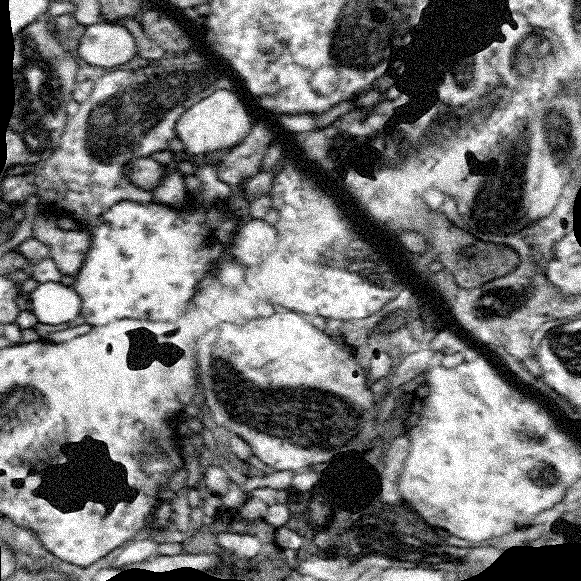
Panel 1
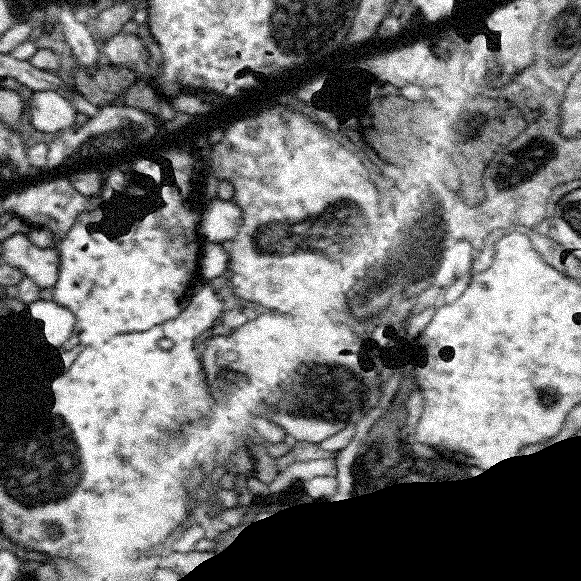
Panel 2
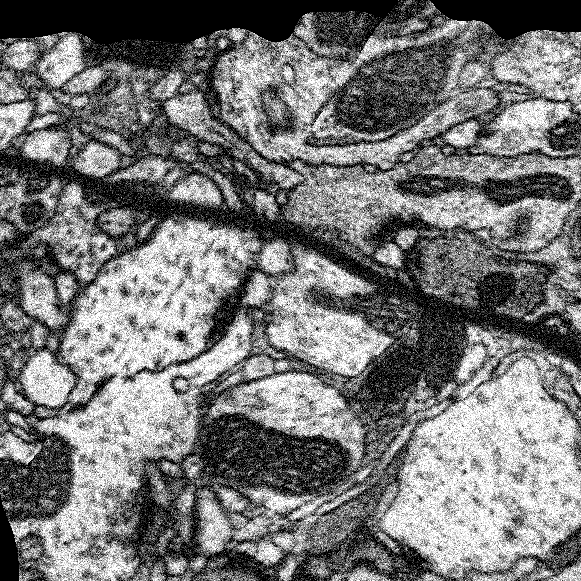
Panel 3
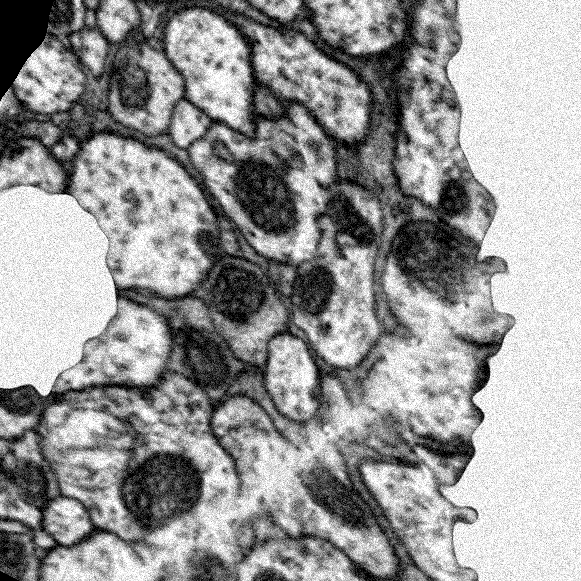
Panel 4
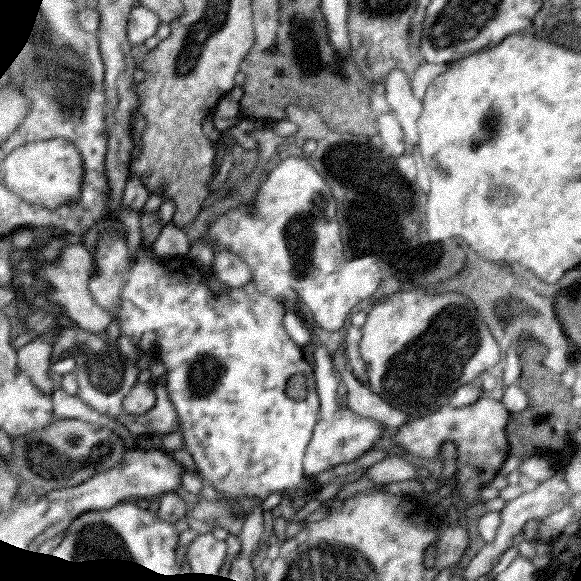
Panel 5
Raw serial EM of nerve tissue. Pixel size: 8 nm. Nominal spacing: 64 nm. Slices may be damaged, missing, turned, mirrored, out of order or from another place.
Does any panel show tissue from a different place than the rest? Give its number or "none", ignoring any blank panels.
4

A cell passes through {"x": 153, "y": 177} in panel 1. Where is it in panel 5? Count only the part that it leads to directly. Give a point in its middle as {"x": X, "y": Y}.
{"x": 142, "y": 397}

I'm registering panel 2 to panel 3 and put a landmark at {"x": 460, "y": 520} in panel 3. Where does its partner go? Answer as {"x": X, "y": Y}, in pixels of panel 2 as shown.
{"x": 493, "y": 400}

